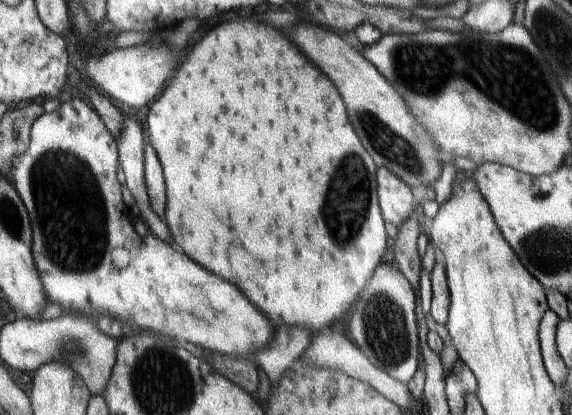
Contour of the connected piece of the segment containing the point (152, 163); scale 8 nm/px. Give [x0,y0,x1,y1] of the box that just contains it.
[144,142,166,218]

